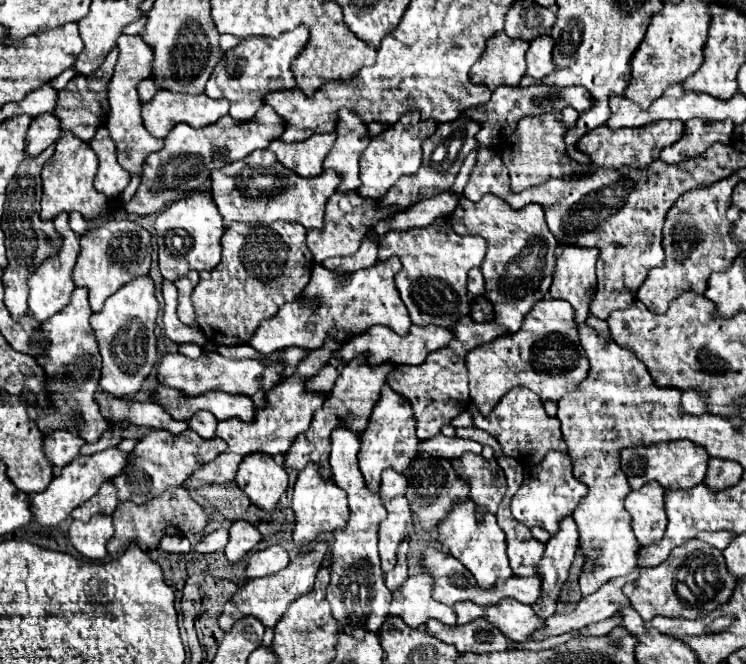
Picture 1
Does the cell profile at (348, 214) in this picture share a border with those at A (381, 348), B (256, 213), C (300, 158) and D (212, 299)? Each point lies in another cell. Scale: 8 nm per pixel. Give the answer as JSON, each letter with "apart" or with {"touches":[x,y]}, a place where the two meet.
{"A":"apart","B":{"touches":[324,214]},"C":"apart","D":{"touches":[308,247]}}

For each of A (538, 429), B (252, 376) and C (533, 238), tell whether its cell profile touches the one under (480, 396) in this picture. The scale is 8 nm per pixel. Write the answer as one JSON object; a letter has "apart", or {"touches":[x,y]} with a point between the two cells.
{"A":{"touches":[503,395]},"B":"apart","C":{"touches":[524,317]}}

